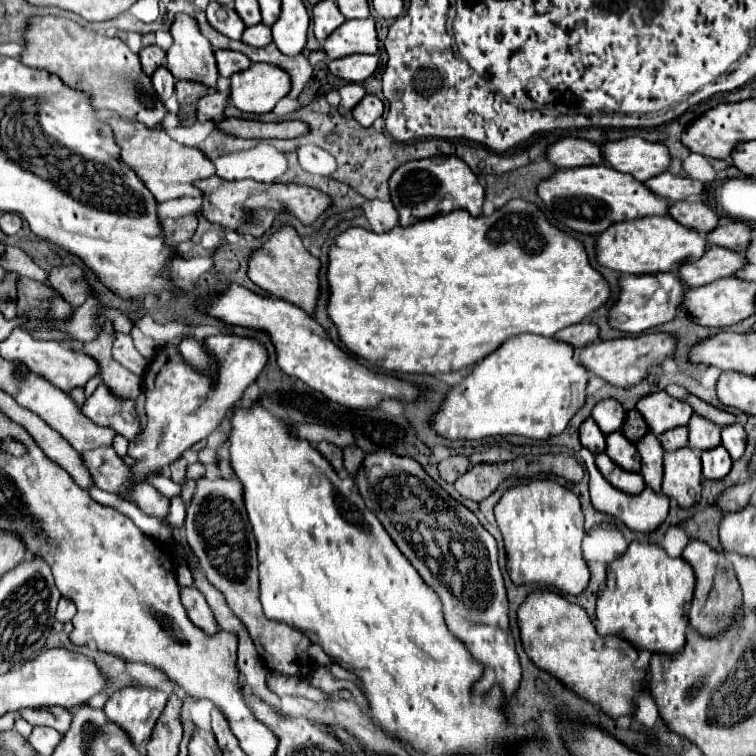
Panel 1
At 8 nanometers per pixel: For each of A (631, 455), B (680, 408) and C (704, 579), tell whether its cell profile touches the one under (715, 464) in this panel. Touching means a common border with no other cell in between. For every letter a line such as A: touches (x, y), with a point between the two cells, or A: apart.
A: apart
B: apart
C: apart

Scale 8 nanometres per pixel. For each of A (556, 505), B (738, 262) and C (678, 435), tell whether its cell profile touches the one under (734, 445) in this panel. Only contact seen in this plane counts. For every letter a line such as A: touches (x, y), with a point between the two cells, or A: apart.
A: apart
B: apart
C: apart

